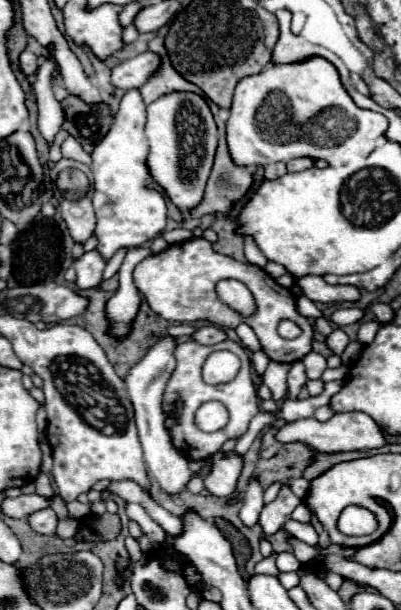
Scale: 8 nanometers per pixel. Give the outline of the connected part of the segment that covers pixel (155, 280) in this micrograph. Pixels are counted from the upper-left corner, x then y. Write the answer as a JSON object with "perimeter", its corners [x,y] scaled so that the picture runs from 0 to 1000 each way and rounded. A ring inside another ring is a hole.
{"perimeter":[[[476,390],[456,400],[431,400],[397,416],[367,420],[362,426],[352,426],[342,433],[342,439],[332,446],[332,459],[337,459],[337,469],[347,472],[352,485],[377,502],[377,508],[411,525],[426,525],[426,528],[521,525],[521,528],[536,528],[561,538],[586,538],[591,531],[611,528],[636,541],[661,580],[686,593],[736,593],[776,577],[781,534],[741,511],[731,479],[696,469],[661,443],[651,443],[641,436],[541,416],[526,407],[526,397],[516,397],[506,390]],[[546,459],[606,462],[636,489],[636,511],[621,518],[606,518],[606,515],[586,511],[581,505],[571,505],[566,498],[556,498],[536,479],[536,469]],[[701,525],[736,528],[751,538],[751,551],[741,551],[731,557],[701,554],[691,544]]]}

